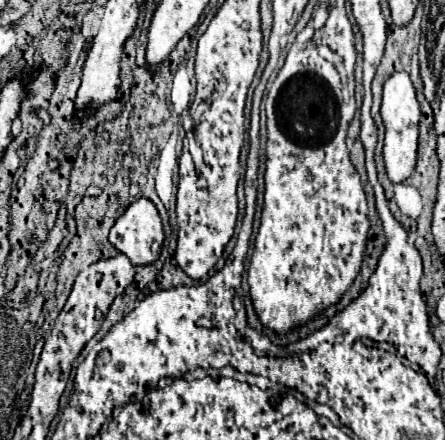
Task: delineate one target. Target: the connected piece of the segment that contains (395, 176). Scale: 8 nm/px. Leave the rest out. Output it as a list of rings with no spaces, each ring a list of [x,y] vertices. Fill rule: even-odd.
[[[394,72],[384,82],[384,100],[382,100],[382,120],[386,126],[386,138],[384,138],[384,164],[388,178],[398,184],[404,182],[416,166],[416,154],[418,154],[418,132],[420,132],[420,104],[416,100],[416,88],[408,76],[408,72]]]

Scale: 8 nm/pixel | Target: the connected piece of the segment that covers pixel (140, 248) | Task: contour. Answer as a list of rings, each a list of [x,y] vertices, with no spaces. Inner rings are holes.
[[[140,198],[126,208],[110,230],[110,244],[126,254],[134,266],[156,262],[152,242],[164,242],[162,218],[148,198]]]

